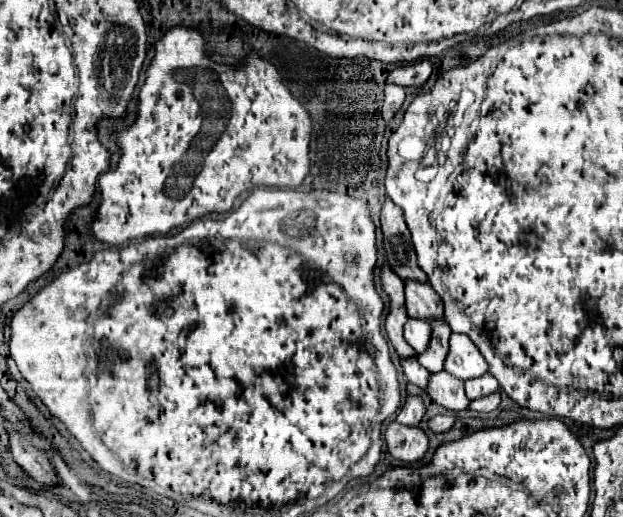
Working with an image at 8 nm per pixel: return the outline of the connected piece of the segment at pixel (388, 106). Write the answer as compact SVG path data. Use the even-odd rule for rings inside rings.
M386 84L384 90L384 104L382 104L382 118L388 122L400 108L404 102L404 88L402 86L394 86L394 84Z

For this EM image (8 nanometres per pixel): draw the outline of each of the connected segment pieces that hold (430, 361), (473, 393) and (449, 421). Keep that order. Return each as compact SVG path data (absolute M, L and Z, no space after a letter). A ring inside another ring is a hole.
M432 324L432 342L430 348L418 356L418 362L430 372L438 374L444 370L444 360L448 356L448 338L452 330L448 324Z
M486 374L478 380L468 380L468 382L464 382L464 386L466 386L466 396L470 400L476 400L476 398L482 398L482 396L488 396L488 394L494 394L500 390L498 380L490 374Z
M440 414L440 416L434 416L430 422L428 422L428 428L434 432L434 434L444 434L448 432L452 426L454 426L456 418L452 414Z

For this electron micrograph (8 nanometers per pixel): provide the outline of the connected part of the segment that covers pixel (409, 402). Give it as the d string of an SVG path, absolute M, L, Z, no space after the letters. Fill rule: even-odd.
M408 396L404 402L404 408L396 416L396 422L406 424L406 426L418 426L424 412L426 412L426 408L422 404L422 398L420 396Z

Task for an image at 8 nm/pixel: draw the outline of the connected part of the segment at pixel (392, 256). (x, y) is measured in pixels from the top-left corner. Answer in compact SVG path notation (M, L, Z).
M386 198L382 208L382 234L384 234L384 250L388 258L388 266L406 282L406 280L418 280L428 282L422 268L418 268L418 260L412 250L410 232L406 228L406 222L402 220L402 210Z

